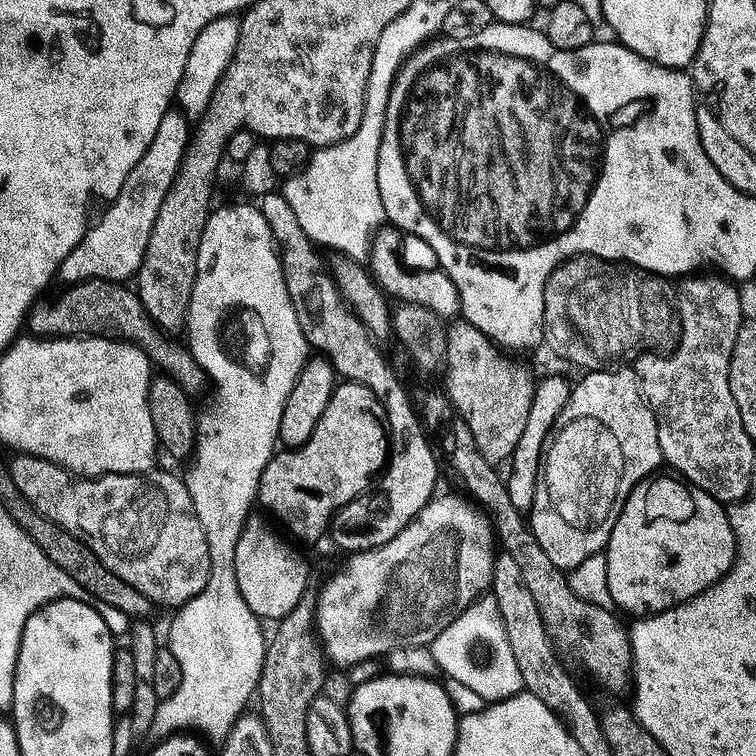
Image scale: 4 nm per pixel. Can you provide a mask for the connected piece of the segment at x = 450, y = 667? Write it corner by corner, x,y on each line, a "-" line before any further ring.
491,594
481,596
476,603
464,609
431,644
430,649
439,671
484,700
480,702
485,705
501,704
524,691
522,670
518,670
518,658
514,658
514,650
510,650
502,610
498,610
498,602

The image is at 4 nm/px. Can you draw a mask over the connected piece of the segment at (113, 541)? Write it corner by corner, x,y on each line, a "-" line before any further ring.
20,454
15,458
10,471
14,486
18,486
24,497
47,520
83,541
104,563
106,570
146,594
153,605
165,604
171,610
179,610
206,590
212,573
210,546
206,542
206,530
202,530
202,522
198,522
190,490
181,477
179,480
168,472
153,470
139,476
81,478
37,456

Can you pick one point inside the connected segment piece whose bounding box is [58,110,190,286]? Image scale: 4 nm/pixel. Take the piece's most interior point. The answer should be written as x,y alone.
114,249

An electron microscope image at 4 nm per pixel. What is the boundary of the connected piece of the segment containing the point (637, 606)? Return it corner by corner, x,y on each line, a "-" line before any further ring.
664,475
643,480
630,493
611,527
612,537
606,549
610,594
616,608
620,612
629,612
632,618
657,616
680,604
689,604
723,580
736,564
736,535
729,509
683,479

